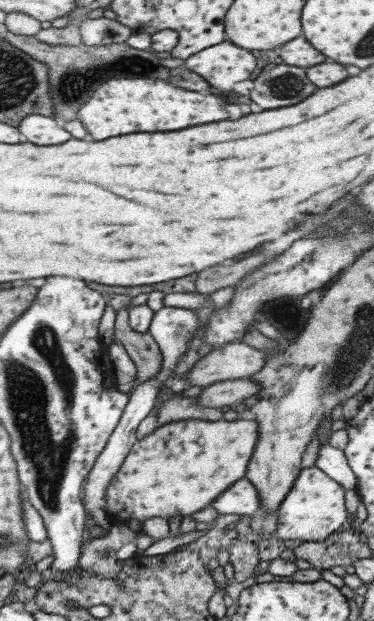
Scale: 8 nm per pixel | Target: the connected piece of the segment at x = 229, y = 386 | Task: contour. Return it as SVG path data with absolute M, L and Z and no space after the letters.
M249 378L229 379L203 387L195 399L203 407L221 408L224 405L235 406L237 403L242 403L248 397L255 395L256 391L258 385Z

